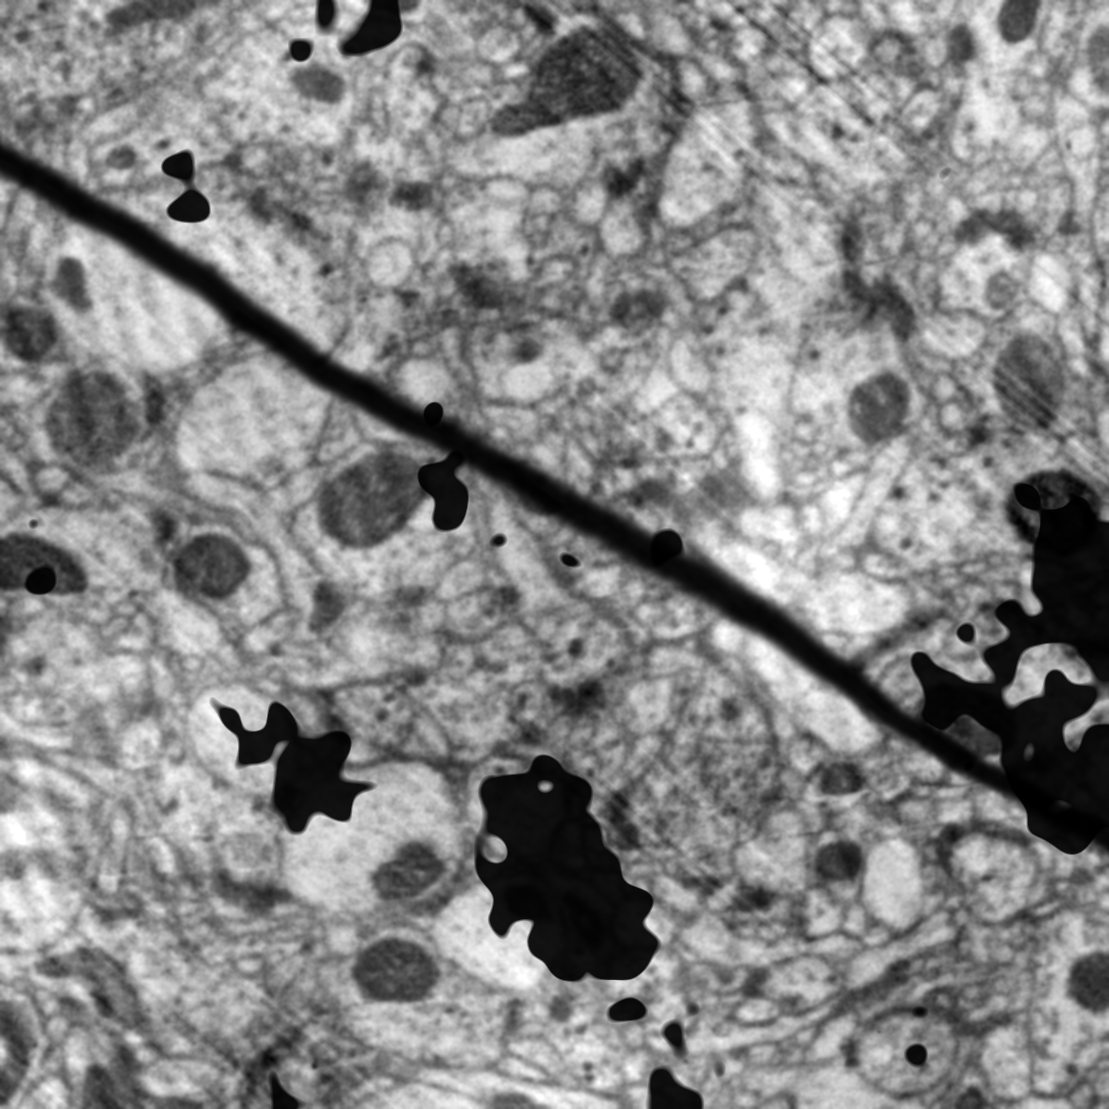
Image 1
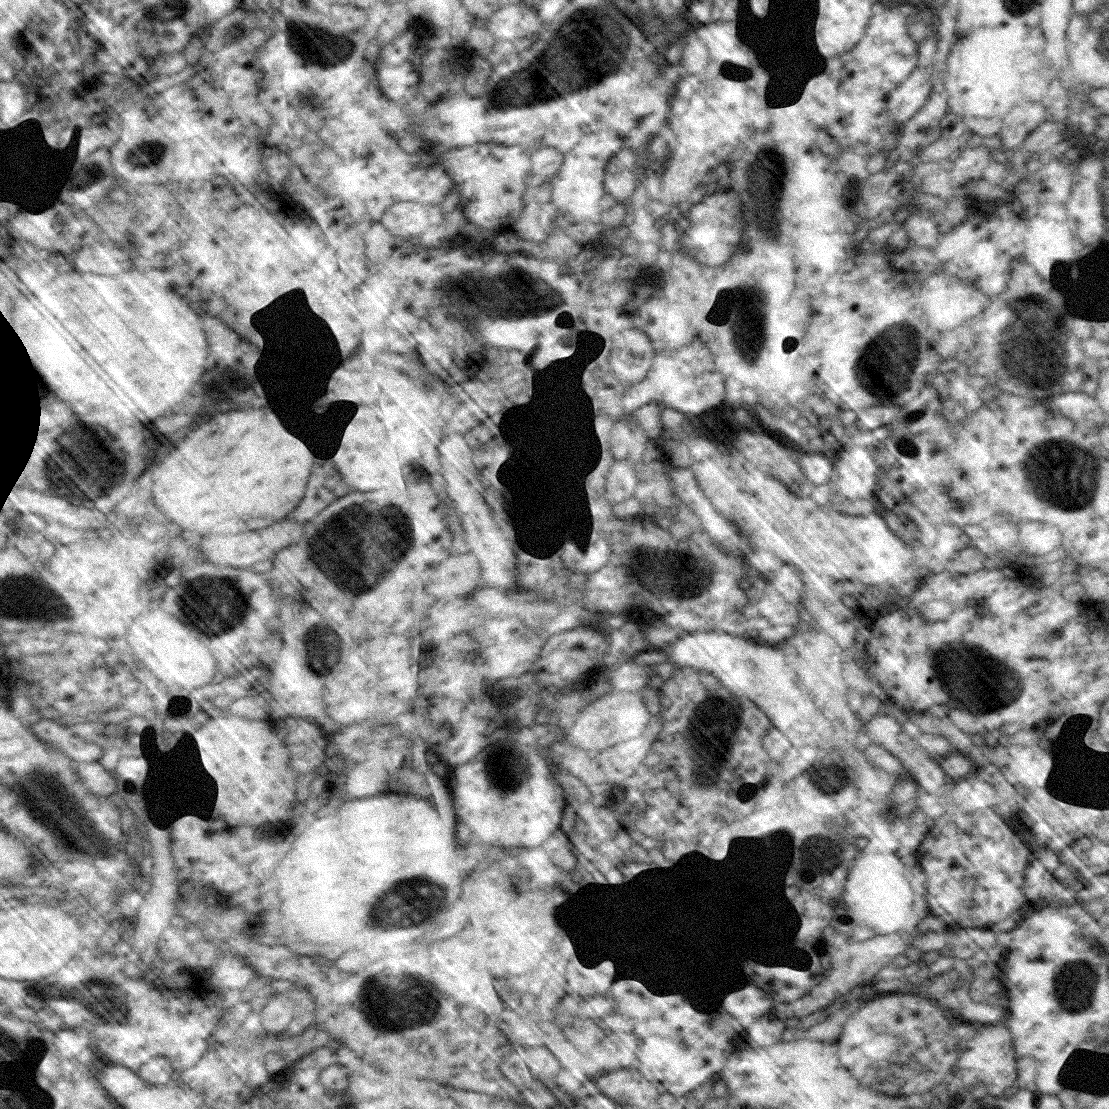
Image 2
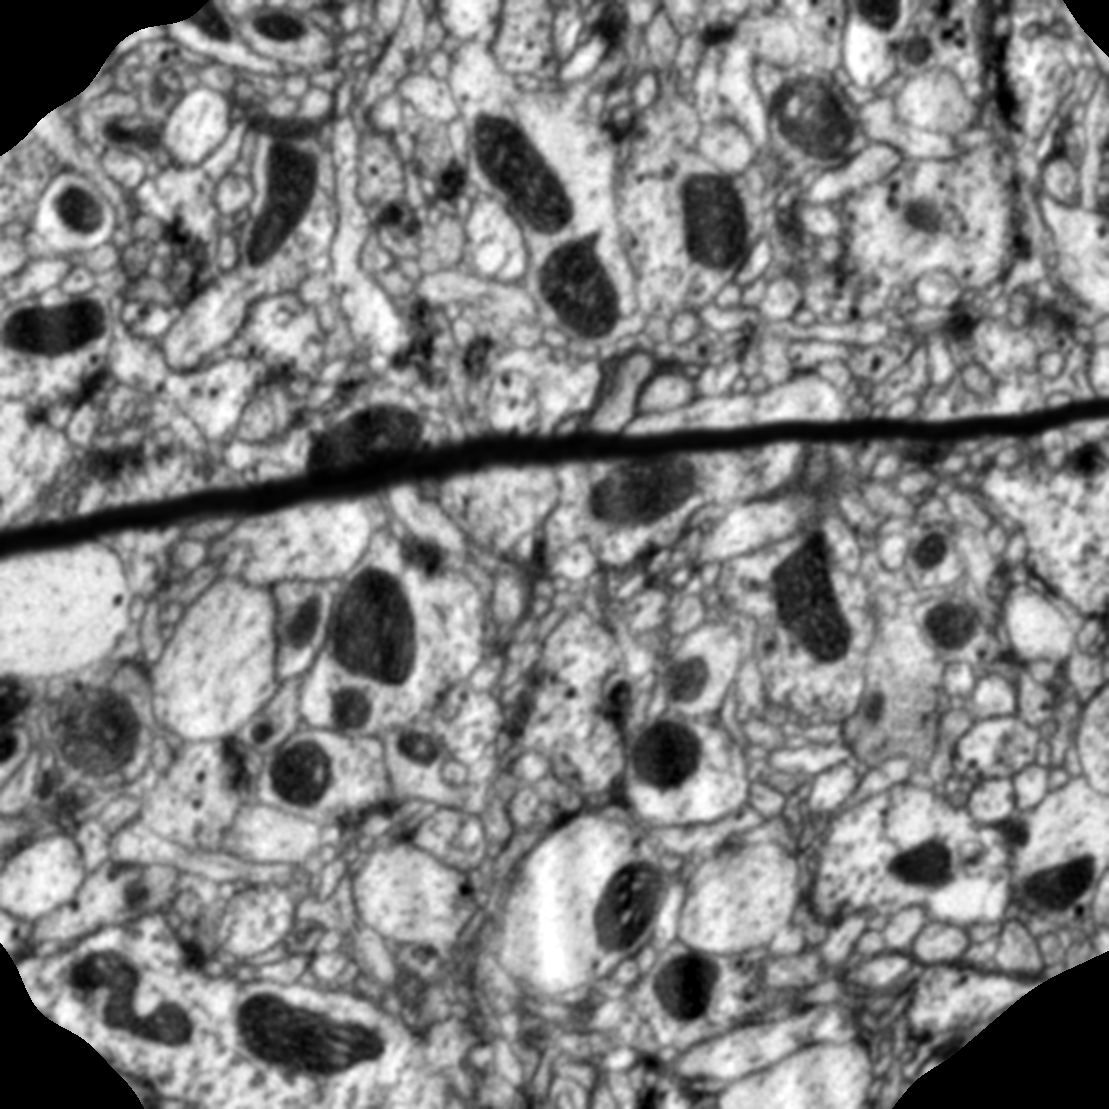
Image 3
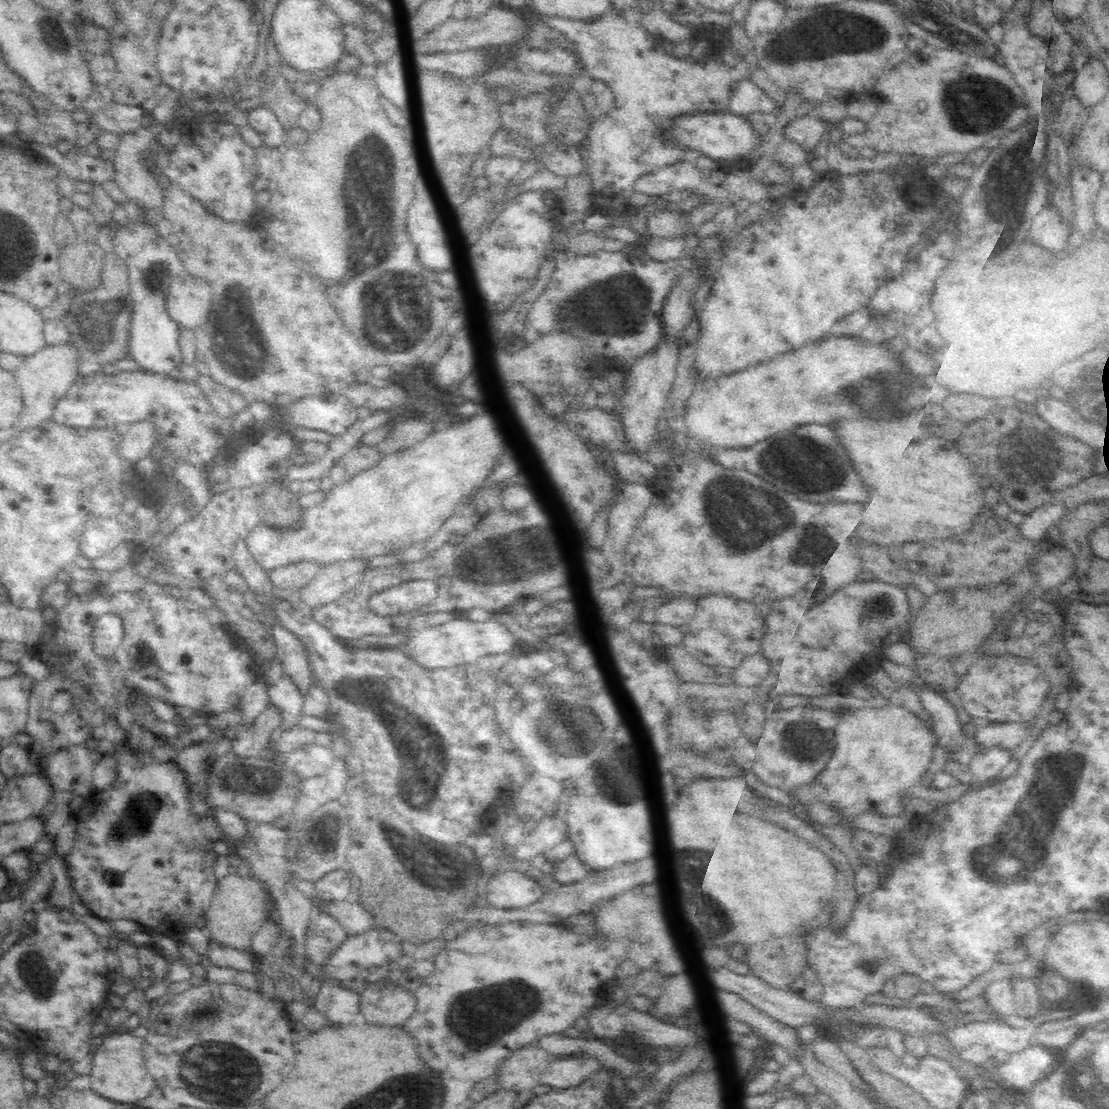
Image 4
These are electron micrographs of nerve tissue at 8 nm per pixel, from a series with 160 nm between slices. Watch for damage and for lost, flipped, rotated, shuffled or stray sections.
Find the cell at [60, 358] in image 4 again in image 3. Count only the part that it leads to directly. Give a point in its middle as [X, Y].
[880, 120]

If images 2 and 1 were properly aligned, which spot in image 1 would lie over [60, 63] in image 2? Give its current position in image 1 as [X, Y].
[40, 67]

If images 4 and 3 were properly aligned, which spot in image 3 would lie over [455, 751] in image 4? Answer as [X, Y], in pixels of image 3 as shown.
[782, 632]

